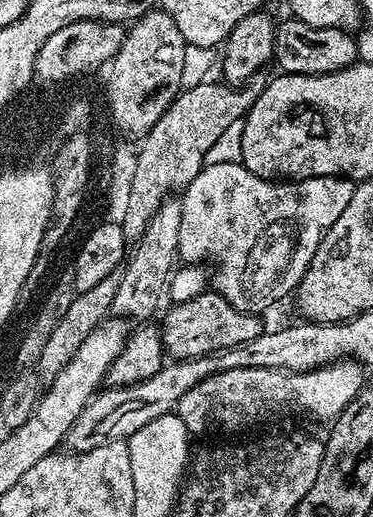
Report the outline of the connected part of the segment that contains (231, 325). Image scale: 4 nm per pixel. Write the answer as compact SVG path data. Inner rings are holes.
M206 291L195 295L195 299L178 301L168 307L169 310L164 310L165 318L164 313L160 318L159 328L166 354L175 361L195 359L220 349L235 347L239 343L247 343L247 339L255 339L255 335L263 332L260 316L241 313L216 291Z

